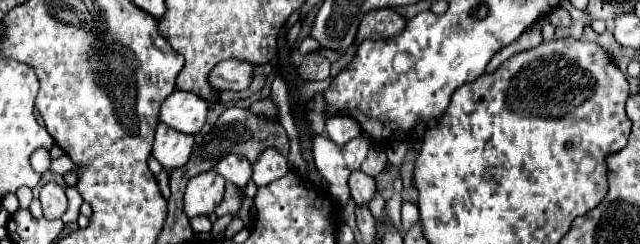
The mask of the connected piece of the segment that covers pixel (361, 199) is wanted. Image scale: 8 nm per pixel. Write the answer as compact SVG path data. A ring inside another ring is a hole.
M356 169L350 179L348 179L348 187L350 187L350 195L358 205L364 205L372 199L374 191L376 191L376 183L372 177L364 175L360 169Z

